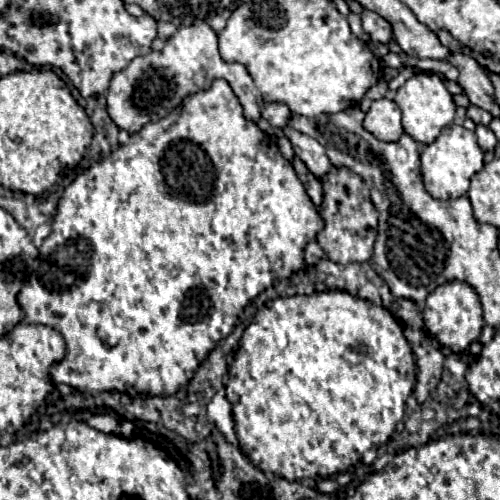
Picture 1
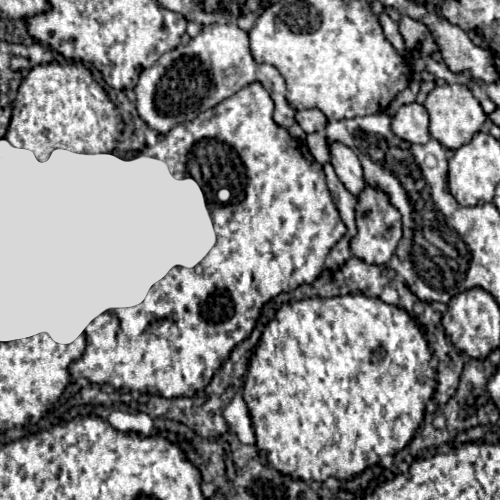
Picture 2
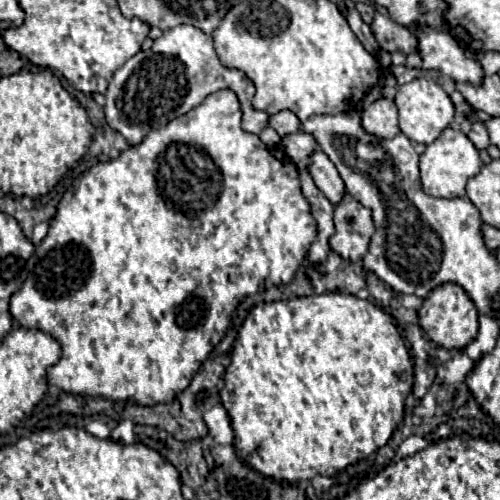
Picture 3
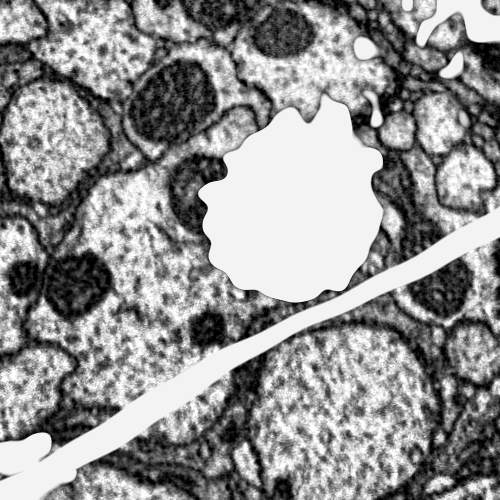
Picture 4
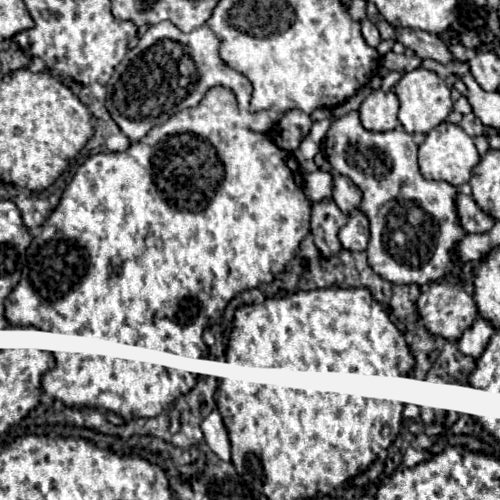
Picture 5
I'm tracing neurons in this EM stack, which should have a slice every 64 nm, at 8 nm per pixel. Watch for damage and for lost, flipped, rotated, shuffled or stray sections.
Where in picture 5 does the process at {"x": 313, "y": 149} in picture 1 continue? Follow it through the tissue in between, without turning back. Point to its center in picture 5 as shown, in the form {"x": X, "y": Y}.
{"x": 345, "y": 194}

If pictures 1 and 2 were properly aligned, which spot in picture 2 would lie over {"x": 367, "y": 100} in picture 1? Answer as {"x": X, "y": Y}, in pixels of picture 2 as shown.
{"x": 397, "y": 104}

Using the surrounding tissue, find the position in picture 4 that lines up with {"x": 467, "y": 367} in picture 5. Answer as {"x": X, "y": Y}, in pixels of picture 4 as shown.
{"x": 494, "y": 414}

